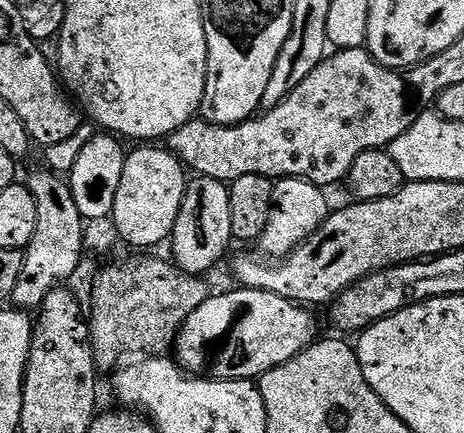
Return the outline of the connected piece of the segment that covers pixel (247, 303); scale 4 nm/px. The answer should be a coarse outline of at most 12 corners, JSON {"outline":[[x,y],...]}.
{"outline":[[261,288],[218,290],[178,332],[178,360],[200,368],[208,320],[224,306],[215,375],[255,381],[317,339],[307,307]]}

